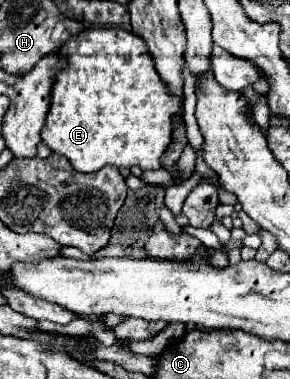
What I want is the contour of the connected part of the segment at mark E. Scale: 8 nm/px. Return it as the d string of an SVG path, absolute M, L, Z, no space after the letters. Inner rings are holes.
M122 27L84 29L80 35L70 37L60 47L60 53L68 57L70 63L56 75L50 113L42 127L42 141L54 153L64 155L80 173L94 173L106 165L118 169L130 169L134 165L142 169L162 169L162 157L168 145L172 145L174 121L182 121L184 99L172 95L168 85L158 77L154 59L142 37Z

